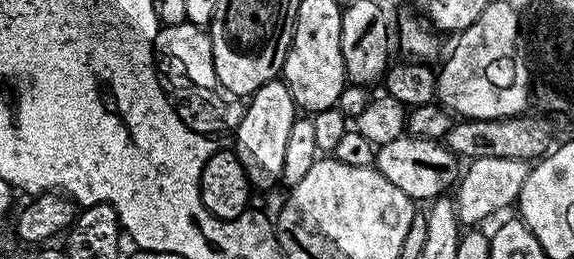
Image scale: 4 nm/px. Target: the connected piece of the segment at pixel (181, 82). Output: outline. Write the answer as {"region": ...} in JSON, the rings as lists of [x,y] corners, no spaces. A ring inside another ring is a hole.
{"region":[[[188,22],[160,26],[155,38],[155,62],[175,110],[189,129],[202,135],[219,137],[222,131],[231,133],[239,126],[244,100],[221,85],[221,77],[217,77],[217,69],[213,65],[211,37],[204,28]]]}

